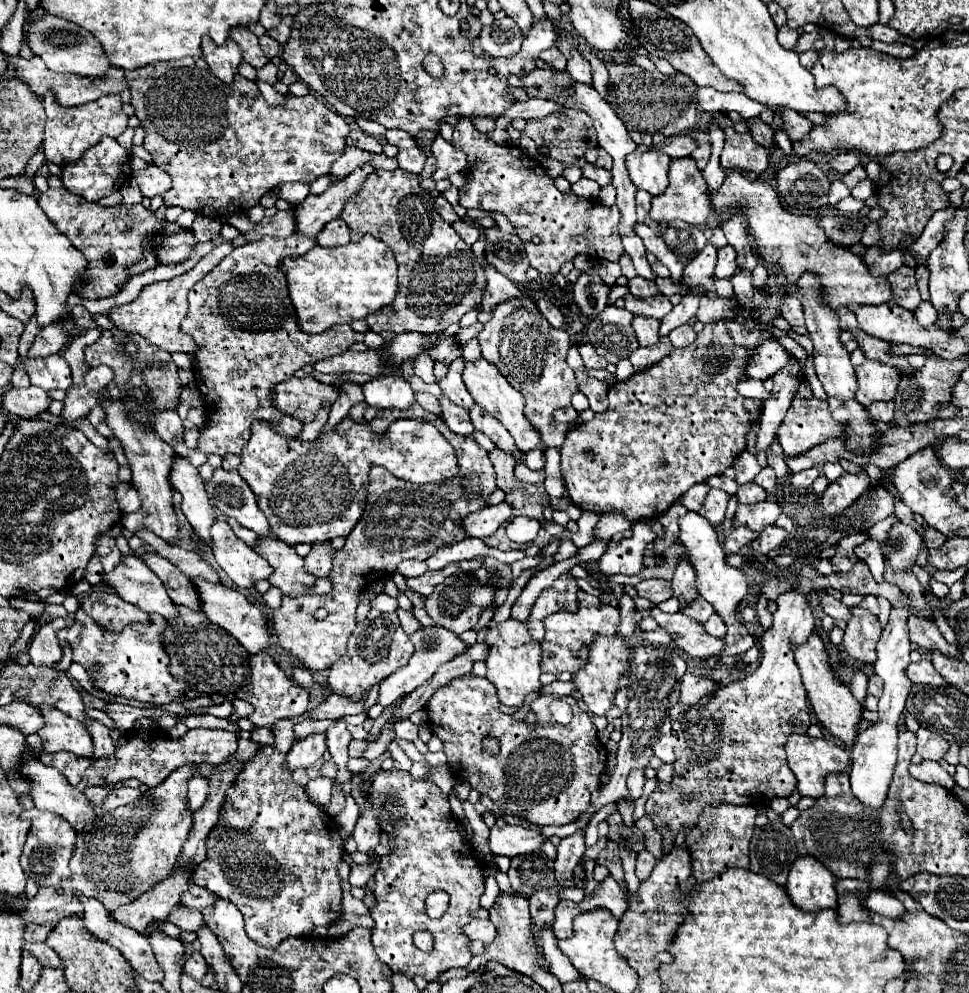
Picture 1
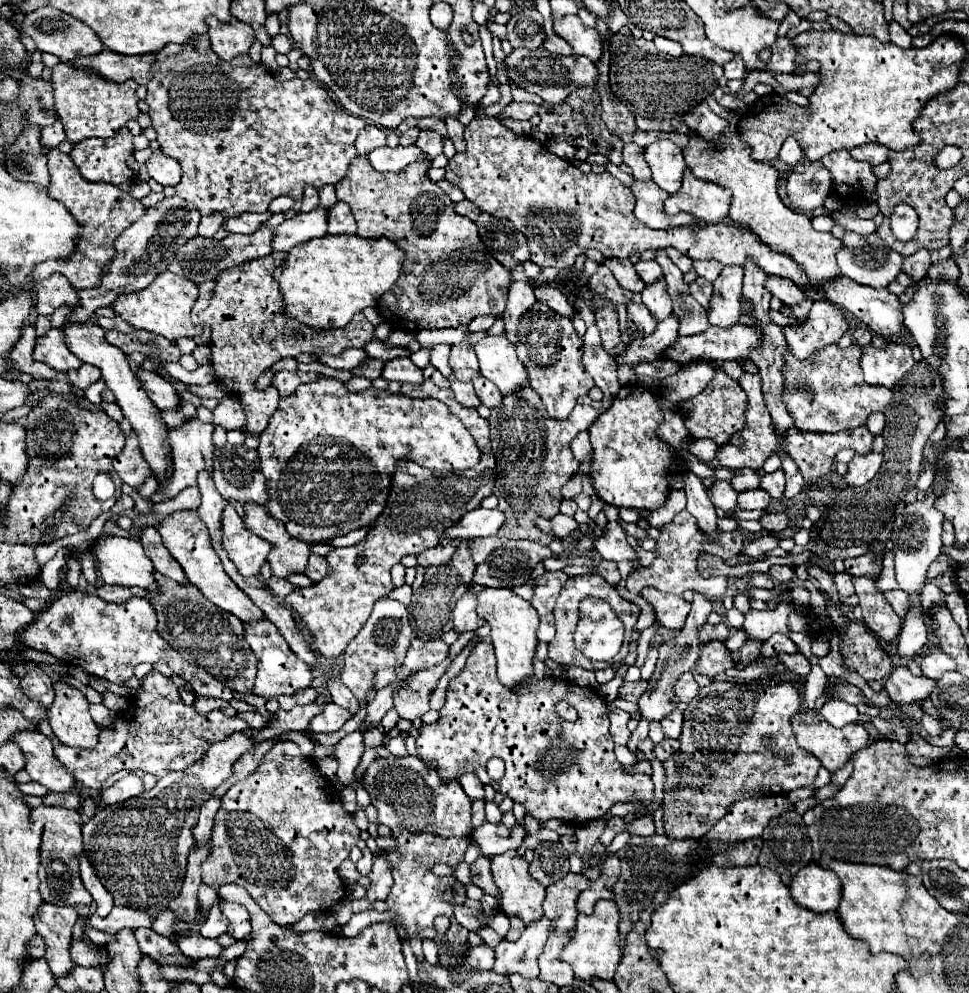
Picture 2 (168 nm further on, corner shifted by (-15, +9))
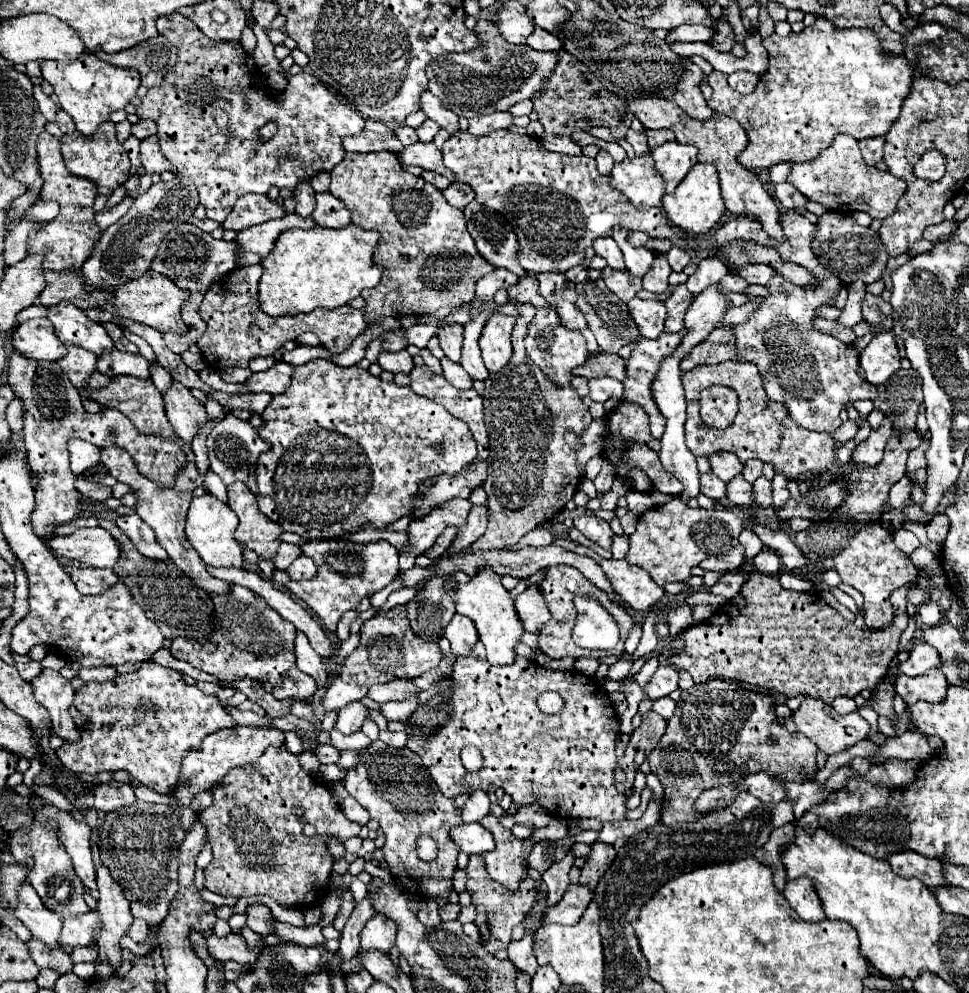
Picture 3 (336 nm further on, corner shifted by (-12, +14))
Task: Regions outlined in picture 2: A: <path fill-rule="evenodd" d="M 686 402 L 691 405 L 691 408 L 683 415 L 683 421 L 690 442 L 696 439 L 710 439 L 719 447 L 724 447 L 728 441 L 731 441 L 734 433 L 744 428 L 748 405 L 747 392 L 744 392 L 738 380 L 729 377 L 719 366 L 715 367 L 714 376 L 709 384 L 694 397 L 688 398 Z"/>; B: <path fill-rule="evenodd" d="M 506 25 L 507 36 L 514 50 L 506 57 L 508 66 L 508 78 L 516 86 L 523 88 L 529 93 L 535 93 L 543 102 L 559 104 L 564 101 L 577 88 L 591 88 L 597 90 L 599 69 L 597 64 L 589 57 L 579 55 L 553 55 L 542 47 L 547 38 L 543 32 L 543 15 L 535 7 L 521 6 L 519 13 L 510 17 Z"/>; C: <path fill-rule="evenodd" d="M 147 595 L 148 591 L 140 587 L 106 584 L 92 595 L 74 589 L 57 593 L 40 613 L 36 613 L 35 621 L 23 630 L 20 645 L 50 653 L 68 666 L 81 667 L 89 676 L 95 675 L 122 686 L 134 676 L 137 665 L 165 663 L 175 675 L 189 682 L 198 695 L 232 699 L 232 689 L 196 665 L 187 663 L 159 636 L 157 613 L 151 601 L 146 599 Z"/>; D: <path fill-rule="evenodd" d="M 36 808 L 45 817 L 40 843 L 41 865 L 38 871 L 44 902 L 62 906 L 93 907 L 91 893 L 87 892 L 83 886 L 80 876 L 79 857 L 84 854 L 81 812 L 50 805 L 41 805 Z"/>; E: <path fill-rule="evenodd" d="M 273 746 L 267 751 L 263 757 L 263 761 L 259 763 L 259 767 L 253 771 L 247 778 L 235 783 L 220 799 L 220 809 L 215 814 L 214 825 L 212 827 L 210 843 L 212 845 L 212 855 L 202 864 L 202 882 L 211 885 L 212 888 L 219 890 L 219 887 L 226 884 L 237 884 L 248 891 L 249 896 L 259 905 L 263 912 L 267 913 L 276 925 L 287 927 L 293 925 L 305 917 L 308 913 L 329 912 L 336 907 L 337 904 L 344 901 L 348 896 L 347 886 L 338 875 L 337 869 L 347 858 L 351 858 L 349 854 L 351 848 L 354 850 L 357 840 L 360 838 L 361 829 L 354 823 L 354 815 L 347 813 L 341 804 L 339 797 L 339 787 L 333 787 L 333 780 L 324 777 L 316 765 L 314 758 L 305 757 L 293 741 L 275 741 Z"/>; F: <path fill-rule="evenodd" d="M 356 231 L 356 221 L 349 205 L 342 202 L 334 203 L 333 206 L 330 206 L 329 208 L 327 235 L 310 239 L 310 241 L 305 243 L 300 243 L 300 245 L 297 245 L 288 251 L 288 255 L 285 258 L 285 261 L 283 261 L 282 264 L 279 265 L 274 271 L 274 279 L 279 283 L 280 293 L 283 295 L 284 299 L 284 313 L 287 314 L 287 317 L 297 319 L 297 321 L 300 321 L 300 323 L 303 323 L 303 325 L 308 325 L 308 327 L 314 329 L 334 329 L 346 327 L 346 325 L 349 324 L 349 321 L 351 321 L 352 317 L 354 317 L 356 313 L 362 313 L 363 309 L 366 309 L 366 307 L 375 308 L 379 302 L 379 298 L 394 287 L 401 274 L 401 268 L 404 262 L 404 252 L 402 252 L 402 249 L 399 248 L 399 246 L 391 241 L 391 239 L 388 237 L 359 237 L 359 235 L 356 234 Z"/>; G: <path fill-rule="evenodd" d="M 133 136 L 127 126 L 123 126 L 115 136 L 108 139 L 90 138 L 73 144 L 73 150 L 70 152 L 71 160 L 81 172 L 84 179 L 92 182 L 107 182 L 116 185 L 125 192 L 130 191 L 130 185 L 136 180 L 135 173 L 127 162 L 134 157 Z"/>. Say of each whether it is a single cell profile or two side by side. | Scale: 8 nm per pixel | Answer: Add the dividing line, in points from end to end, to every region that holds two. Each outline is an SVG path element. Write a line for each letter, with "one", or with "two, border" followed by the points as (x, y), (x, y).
A: one
B: two, border (541, 47), (538, 46), (532, 49), (518, 47), (514, 49)
C: two, border (96, 593), (107, 602), (115, 603), (125, 602), (132, 596), (145, 598)
D: one
E: one
F: two, border (327, 234), (341, 234), (355, 234)
G: one

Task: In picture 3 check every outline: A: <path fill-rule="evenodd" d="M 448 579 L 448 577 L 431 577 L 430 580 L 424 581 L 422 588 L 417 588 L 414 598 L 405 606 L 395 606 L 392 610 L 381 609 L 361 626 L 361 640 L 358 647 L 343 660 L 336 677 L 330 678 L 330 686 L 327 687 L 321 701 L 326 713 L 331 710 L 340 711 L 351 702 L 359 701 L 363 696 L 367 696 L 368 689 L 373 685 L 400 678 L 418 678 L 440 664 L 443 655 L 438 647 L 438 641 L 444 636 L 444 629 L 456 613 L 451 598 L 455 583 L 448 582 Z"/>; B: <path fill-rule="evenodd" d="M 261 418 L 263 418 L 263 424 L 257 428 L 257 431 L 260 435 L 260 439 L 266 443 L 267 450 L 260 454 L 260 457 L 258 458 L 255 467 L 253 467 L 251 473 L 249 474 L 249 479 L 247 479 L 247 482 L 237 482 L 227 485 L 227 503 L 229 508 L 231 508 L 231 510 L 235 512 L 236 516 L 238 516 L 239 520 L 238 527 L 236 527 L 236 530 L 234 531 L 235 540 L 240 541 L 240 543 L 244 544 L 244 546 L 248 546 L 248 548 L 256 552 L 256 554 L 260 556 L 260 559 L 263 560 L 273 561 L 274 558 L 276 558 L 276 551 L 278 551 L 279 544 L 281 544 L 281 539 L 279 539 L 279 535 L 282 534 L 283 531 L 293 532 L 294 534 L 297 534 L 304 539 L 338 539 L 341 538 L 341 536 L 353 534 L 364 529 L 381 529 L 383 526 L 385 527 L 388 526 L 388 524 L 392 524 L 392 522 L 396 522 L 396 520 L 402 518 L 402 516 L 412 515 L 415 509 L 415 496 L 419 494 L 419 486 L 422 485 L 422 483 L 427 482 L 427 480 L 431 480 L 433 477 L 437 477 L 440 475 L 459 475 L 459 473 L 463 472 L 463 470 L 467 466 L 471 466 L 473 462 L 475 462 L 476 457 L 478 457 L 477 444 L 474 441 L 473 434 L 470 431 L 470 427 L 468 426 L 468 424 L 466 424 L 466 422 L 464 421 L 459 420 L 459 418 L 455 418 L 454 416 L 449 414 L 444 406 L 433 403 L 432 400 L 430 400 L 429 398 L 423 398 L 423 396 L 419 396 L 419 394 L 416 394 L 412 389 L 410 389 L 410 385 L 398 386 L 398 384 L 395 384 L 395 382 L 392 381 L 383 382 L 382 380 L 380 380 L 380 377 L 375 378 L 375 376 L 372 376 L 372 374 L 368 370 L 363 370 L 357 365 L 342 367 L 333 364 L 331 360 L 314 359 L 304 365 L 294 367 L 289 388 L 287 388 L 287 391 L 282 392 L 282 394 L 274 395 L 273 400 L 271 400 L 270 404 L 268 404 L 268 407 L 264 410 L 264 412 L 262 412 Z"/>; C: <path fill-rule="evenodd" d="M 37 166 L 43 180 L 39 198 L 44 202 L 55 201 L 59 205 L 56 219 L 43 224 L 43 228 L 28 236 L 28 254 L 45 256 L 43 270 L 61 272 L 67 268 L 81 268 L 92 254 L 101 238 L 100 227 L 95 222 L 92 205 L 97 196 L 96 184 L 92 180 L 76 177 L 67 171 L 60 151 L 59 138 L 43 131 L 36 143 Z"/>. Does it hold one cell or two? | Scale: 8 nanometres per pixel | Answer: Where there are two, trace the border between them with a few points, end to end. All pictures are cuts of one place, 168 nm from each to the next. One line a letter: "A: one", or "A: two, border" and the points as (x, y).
A: two, border (405, 605), (411, 629), (422, 639), (437, 643)
B: two, border (246, 483), (253, 493), (257, 507), (275, 521), (282, 531)
C: one

